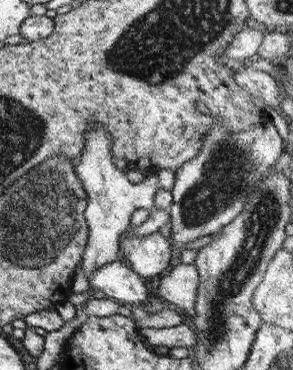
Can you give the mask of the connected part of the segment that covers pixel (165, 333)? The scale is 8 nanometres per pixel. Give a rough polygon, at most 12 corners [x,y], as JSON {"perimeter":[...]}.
{"perimeter":[[175,327],[139,329],[147,346],[189,349],[193,331]]}

